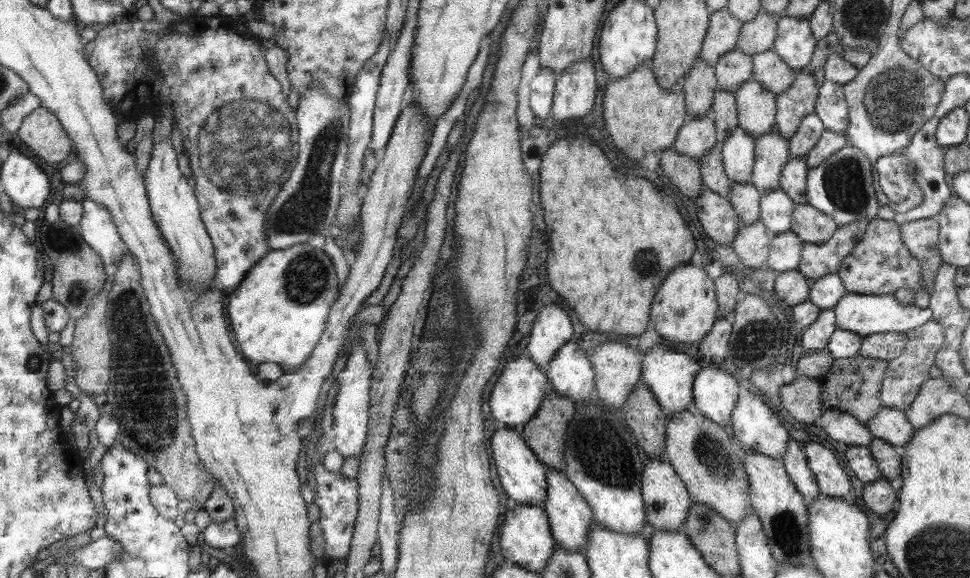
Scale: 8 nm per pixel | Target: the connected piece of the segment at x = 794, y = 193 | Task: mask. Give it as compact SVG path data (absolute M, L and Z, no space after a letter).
M804 157L791 158L781 169L778 188L784 191L794 204L808 204L807 190L808 169Z

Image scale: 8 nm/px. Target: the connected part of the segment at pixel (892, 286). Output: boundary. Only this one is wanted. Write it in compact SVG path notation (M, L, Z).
M872 218L868 221L863 236L856 242L855 248L837 270L845 290L853 294L864 295L898 295L901 289L915 290L913 305L925 308L930 294L921 286L920 261L913 258L911 252L900 238L899 226L893 220Z

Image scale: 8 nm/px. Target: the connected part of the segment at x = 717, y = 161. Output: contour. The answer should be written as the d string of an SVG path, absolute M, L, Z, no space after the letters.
M717 144L701 158L700 177L703 179L703 188L728 198L731 182L724 172L720 147Z

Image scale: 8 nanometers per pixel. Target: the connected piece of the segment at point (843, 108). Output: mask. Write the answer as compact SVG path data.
M824 80L816 98L814 113L823 123L824 130L845 132L848 128L848 103L845 102L843 86Z

